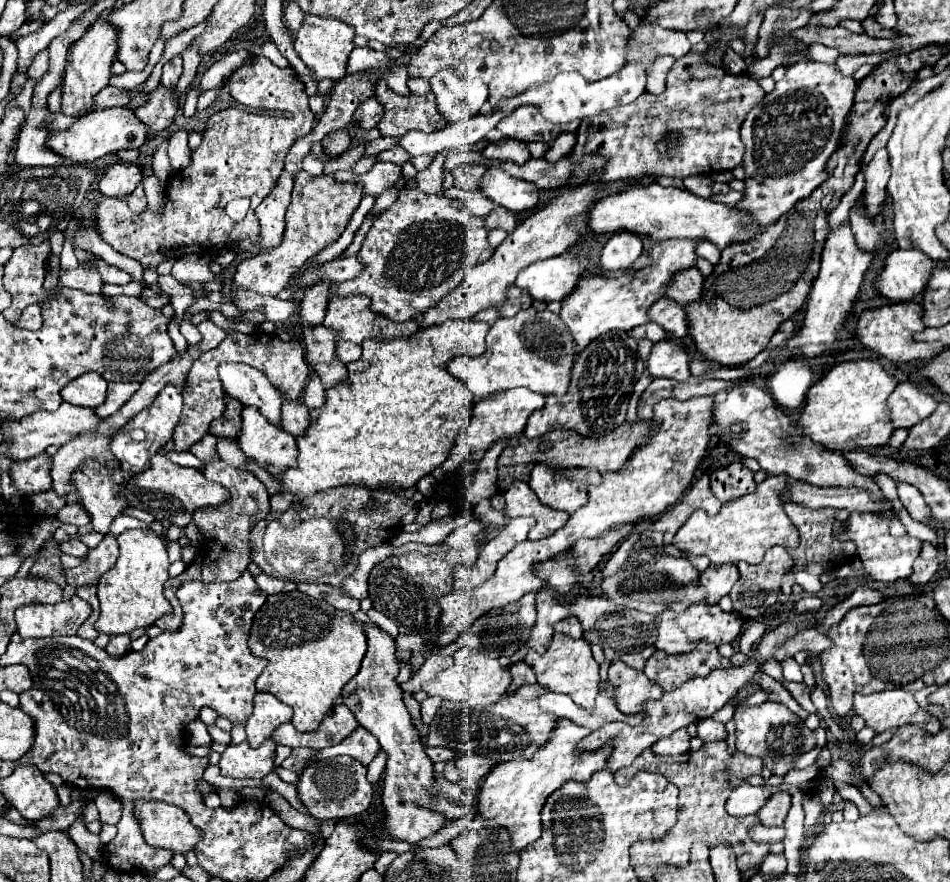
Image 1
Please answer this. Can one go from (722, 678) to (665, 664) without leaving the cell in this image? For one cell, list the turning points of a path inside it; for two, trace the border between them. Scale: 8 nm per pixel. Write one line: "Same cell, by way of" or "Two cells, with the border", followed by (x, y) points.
Two cells, with the border (664, 692), (673, 691), (675, 688), (680, 687), (682, 683), (690, 681), (690, 679), (708, 676), (714, 671), (714, 668), (730, 668), (732, 665)

